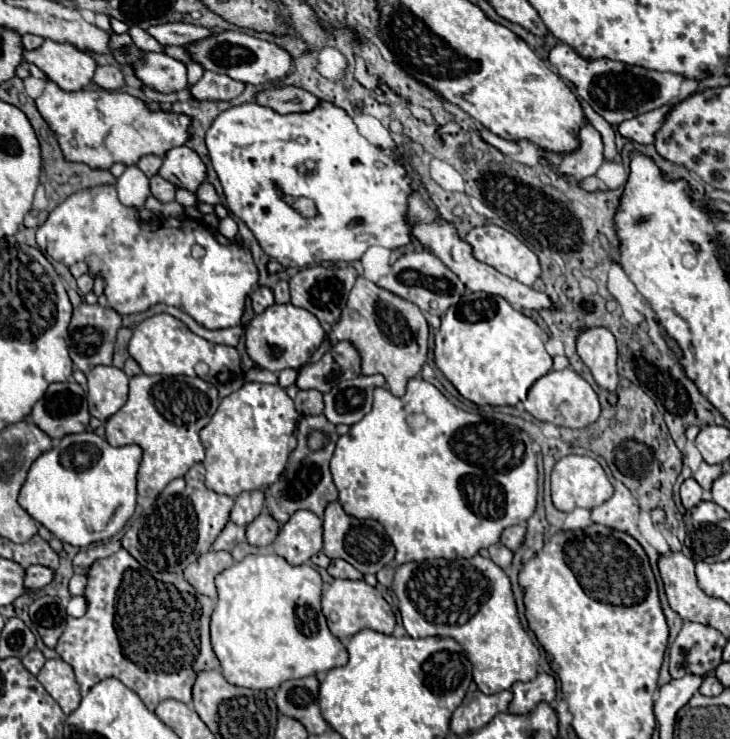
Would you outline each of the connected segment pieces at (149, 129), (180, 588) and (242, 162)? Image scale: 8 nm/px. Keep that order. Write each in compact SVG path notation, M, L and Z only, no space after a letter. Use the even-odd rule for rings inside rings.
M48 80L44 92L36 98L38 112L50 126L52 134L56 136L60 150L68 162L80 162L86 164L92 170L110 170L112 164L120 162L124 166L136 166L140 158L144 156L158 156L164 158L168 150L176 146L184 146L192 134L190 124L192 118L186 114L176 112L164 112L164 110L152 110L146 102L140 98L128 94L128 92L108 92L108 90L78 90L78 92L66 92L52 80Z
M120 548L116 554L100 558L90 566L84 596L88 600L86 614L82 618L68 618L66 630L62 632L56 646L58 656L74 668L82 694L88 694L88 690L96 682L112 676L126 684L130 690L134 690L144 706L154 712L154 708L168 698L190 704L190 690L196 674L206 668L220 670L220 662L212 652L208 634L214 600L192 590L192 586L184 578L180 580L178 574L152 574L144 570L124 548Z
M256 102L252 104L240 104L234 106L226 112L222 112L210 126L210 130L206 132L206 146L210 152L210 160L212 166L222 182L224 188L224 196L226 196L226 204L230 208L230 212L234 216L238 216L254 234L254 238L258 240L260 248L274 260L278 260L282 266L294 266L294 268L306 268L306 266L316 266L316 264L324 264L324 262L356 262L364 256L366 248L372 244L384 246L388 250L400 250L408 244L414 242L412 238L412 222L408 222L408 198L412 194L412 182L414 182L414 172L410 170L408 160L396 150L396 148L388 148L388 146L376 146L372 142L368 142L360 132L356 122L346 114L346 110L334 106L332 102L318 102L314 106L314 110L310 112L294 112L294 114L278 114L276 110L268 108L268 106L260 106ZM282 196L294 196L294 198L310 198L316 204L316 216L306 218L302 216L296 208L292 208L288 202L284 202Z

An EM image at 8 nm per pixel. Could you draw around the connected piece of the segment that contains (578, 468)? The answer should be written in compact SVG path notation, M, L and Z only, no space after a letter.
M564 456L556 462L551 473L551 498L554 506L562 512L572 512L574 508L596 508L612 496L612 484L604 468L590 456Z

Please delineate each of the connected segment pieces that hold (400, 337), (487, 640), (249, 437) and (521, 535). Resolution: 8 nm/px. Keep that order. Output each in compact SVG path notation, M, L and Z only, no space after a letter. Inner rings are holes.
M358 276L348 306L344 308L344 314L340 322L334 324L330 338L332 340L350 340L356 350L360 350L362 356L362 374L382 374L390 386L390 392L394 396L404 396L406 384L410 378L418 376L422 366L426 364L428 354L428 322L426 322L426 334L422 334L424 328L424 314L422 310L402 298L396 298L388 290L380 290L374 282ZM426 336L426 346L420 348L418 338Z
M476 554L470 560L460 558L456 562L448 562L448 560L406 562L396 570L392 590L398 596L398 608L400 608L406 632L412 638L442 636L442 638L456 640L464 648L468 660L472 662L474 682L480 692L498 694L498 692L510 690L510 686L516 682L530 682L536 678L540 652L520 624L510 578L490 558L482 558L480 554Z
M248 382L240 390L226 396L220 402L210 424L200 430L200 440L206 448L206 458L202 462L206 468L206 488L234 498L246 490L266 490L268 486L272 486L282 474L290 452L296 448L296 422L300 422L300 414L296 412L294 402L286 394L286 390L282 390L278 384Z
M522 524L522 526L510 526L510 528L506 528L506 530L502 532L500 542L502 542L506 548L510 548L510 550L518 550L518 548L522 546L524 538L526 538L526 526Z

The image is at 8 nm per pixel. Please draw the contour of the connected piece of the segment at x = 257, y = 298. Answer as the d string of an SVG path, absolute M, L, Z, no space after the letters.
M256 288L252 292L252 310L254 310L254 314L262 314L272 304L274 304L272 290L268 290L268 288Z

